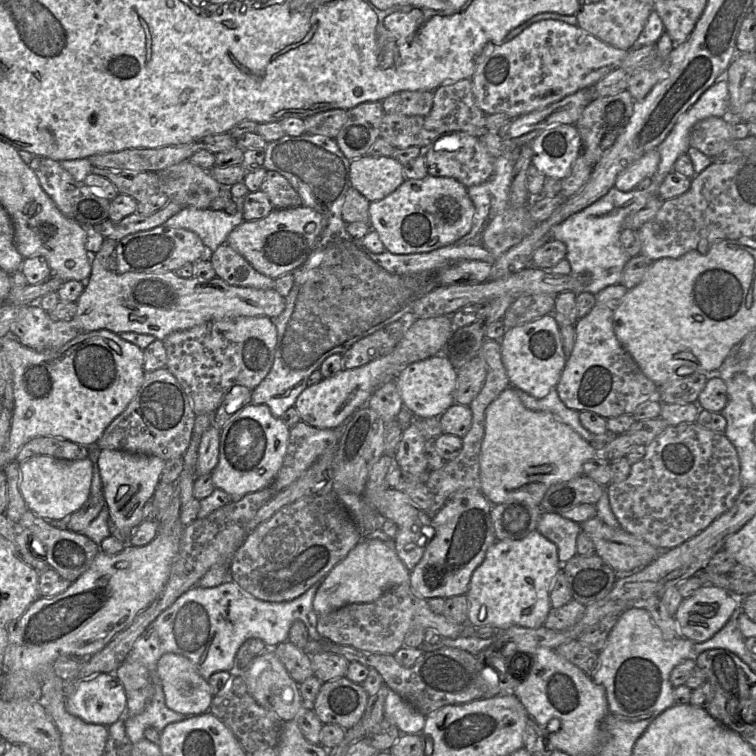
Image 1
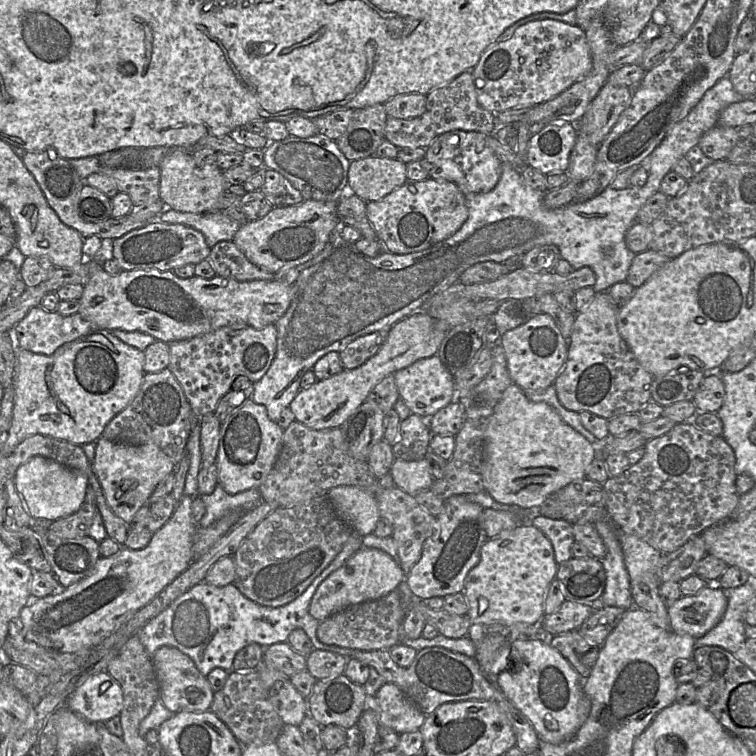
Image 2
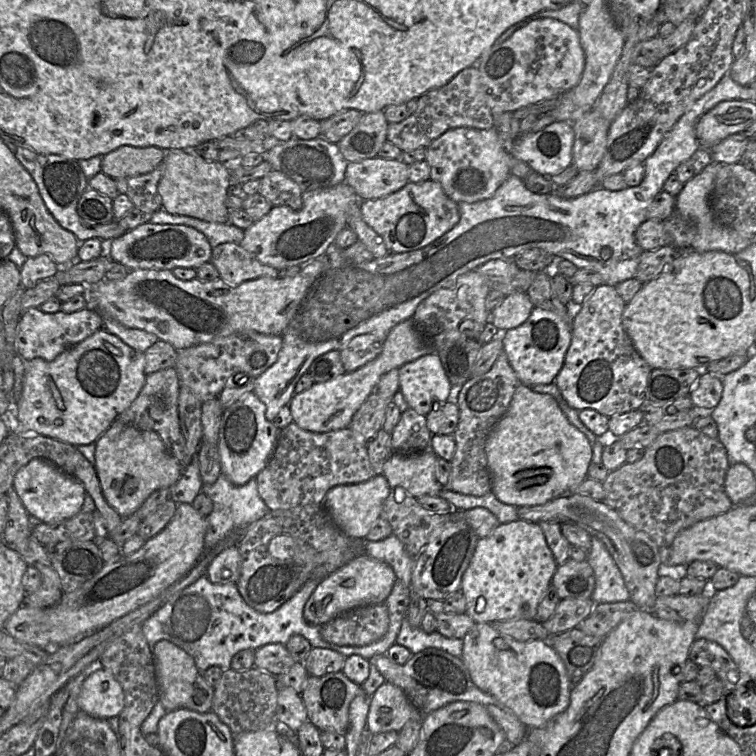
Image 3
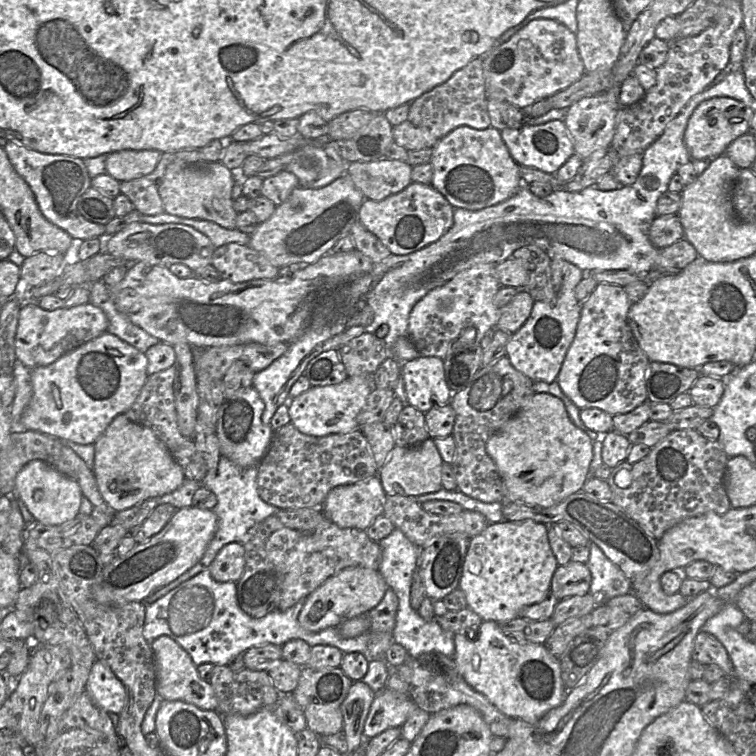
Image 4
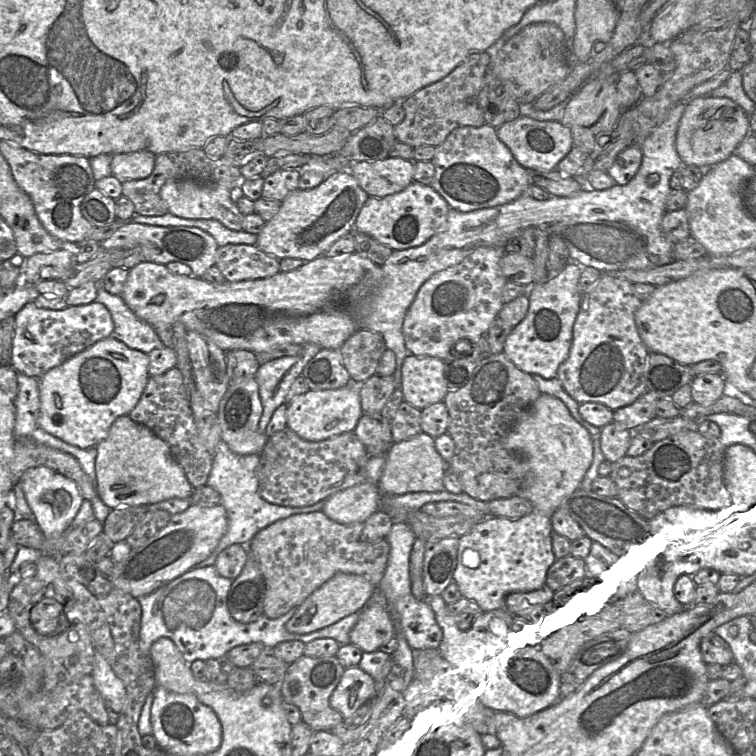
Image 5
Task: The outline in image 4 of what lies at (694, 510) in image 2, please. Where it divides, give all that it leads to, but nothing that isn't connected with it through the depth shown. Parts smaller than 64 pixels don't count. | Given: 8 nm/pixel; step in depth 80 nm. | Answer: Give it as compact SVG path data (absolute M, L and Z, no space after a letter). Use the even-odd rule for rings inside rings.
M696 429L672 431L653 446L642 460L635 463L624 461L612 468L607 479L612 491L611 502L658 541L668 529L687 518L706 513L724 514L731 508L725 487L728 459L718 440L709 440L699 434Z

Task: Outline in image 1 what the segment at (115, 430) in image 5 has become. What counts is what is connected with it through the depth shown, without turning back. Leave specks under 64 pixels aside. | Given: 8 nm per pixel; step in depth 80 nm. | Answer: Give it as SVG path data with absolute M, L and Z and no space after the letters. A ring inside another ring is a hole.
M102 449L99 452L98 467L102 480L102 494L109 509L110 521L128 538L128 541L136 527L143 521L143 507L152 500L165 462L157 456L121 450Z

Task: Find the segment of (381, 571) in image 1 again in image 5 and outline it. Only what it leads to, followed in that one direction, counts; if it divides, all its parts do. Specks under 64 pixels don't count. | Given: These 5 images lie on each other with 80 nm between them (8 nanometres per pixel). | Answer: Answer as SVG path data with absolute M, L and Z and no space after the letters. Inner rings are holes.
M338 573L315 590L287 622L286 630L292 634L306 635L328 627L350 615L360 615L371 603L377 587L359 575Z

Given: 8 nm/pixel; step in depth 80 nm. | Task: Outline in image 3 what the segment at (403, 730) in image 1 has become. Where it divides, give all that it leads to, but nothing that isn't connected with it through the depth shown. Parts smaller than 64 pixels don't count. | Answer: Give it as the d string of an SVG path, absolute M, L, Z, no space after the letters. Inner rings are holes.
M384 682L370 698L366 728L373 735L399 732L408 721L422 721L423 717L399 687Z

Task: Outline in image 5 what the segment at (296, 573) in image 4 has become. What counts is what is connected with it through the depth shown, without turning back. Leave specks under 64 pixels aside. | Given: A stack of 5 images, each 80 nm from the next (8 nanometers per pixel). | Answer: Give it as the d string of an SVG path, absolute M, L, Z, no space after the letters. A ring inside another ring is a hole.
M322 510L294 514L261 529L247 545L248 553L258 562L266 582L264 615L278 619L292 608L300 606L315 590L338 573L359 575L378 587L388 562L390 545L387 539L373 543L360 540L364 523L340 524L327 517Z

